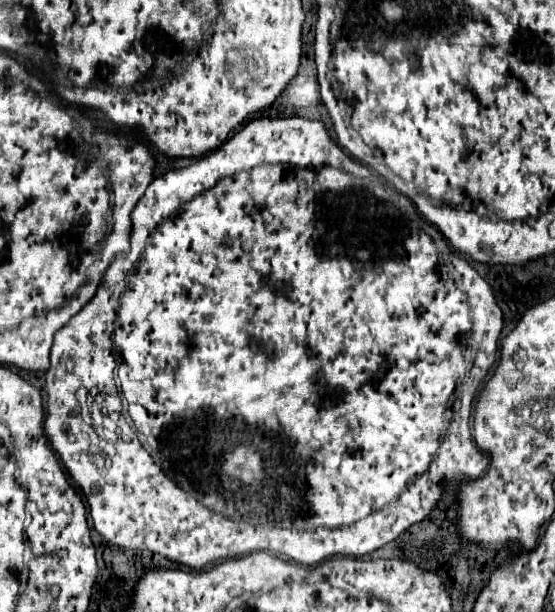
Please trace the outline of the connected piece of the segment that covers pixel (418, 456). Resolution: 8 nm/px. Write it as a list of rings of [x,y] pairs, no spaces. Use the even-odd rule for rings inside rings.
[[[258,118],[246,124],[218,150],[200,158],[196,164],[180,168],[178,174],[166,172],[150,182],[144,198],[130,214],[130,252],[114,258],[102,276],[98,294],[54,334],[52,364],[46,370],[48,416],[44,432],[74,482],[86,494],[96,532],[112,544],[128,550],[162,554],[194,570],[204,570],[232,560],[234,556],[256,551],[274,553],[304,566],[317,565],[335,554],[363,558],[368,552],[392,542],[414,522],[424,520],[442,496],[442,480],[462,474],[466,474],[466,478],[484,474],[488,456],[472,442],[468,418],[472,400],[488,368],[496,360],[498,336],[504,322],[502,310],[496,306],[490,286],[465,259],[450,252],[442,234],[434,226],[428,226],[404,194],[398,194],[374,170],[364,166],[354,168],[352,162],[354,160],[332,142],[322,121]],[[100,393],[106,406],[104,422],[90,424],[85,416],[87,402],[89,405],[91,398]]]

